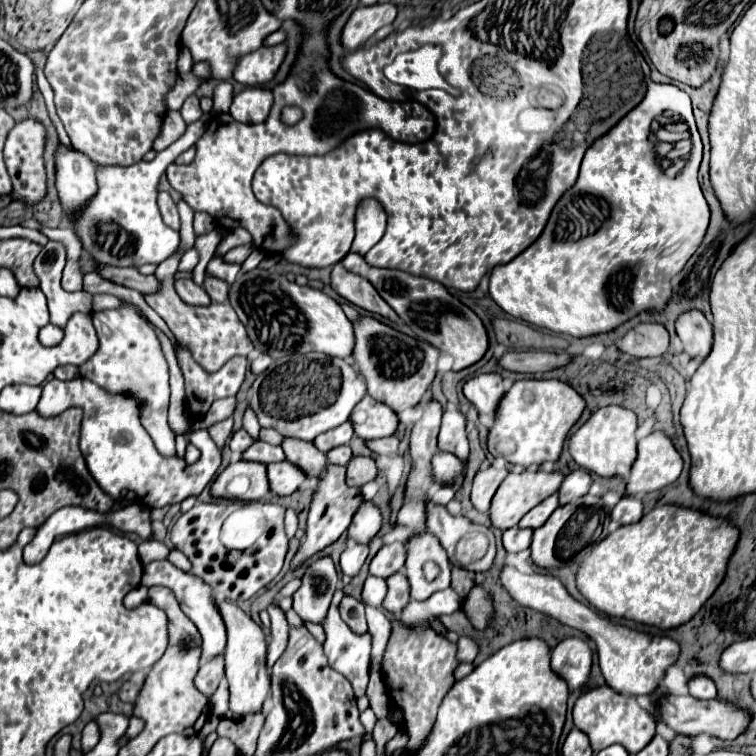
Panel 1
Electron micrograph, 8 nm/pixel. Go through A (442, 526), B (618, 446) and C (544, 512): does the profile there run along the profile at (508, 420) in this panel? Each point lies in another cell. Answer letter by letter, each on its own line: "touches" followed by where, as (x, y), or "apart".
A: apart
B: touches (567, 436)
C: apart

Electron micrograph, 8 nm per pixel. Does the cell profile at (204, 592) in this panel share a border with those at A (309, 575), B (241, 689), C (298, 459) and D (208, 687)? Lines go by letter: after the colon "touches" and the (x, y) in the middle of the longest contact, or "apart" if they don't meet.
A: apart
B: touches (224, 623)
C: apart
D: touches (213, 657)

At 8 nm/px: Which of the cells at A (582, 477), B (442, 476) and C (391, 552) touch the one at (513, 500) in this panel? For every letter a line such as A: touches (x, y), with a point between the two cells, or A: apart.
A: touches (561, 483)
B: apart
C: apart

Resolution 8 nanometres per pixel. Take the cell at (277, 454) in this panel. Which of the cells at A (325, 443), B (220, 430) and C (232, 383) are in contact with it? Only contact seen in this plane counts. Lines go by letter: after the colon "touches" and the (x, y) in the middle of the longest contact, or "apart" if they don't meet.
A: apart
B: apart
C: apart

